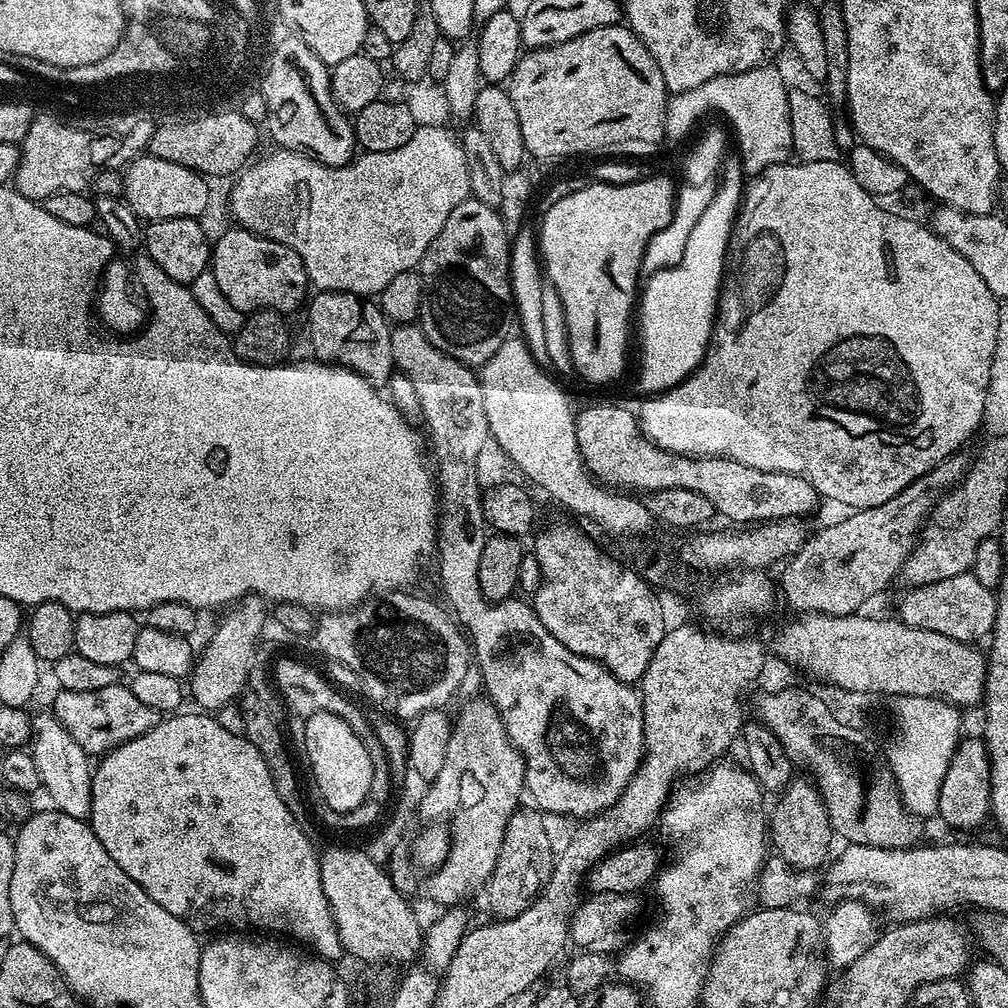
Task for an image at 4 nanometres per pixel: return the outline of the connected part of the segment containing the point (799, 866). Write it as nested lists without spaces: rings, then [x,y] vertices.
[[[793,777],[777,797],[778,802],[773,812],[770,812],[768,830],[775,853],[784,859],[789,867],[797,871],[812,872],[823,861],[823,864],[827,861],[830,838],[833,839],[834,833],[819,787],[807,777],[805,778]]]

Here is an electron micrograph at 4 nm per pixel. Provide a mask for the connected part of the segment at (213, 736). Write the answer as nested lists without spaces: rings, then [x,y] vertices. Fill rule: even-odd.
[[[195,710],[196,712],[184,712],[179,714],[169,715],[167,718],[161,719],[157,724],[149,730],[146,734],[142,734],[138,738],[134,738],[130,742],[120,744],[113,748],[111,752],[103,757],[104,760],[100,765],[95,765],[92,773],[92,813],[90,815],[90,823],[94,834],[98,838],[98,842],[102,842],[102,846],[106,846],[106,854],[110,854],[110,858],[114,858],[114,862],[118,862],[118,866],[122,866],[122,870],[126,870],[126,874],[130,878],[134,878],[134,882],[138,882],[138,886],[142,886],[142,890],[146,890],[146,894],[150,894],[150,898],[154,898],[154,902],[158,902],[158,906],[162,906],[162,910],[166,910],[170,914],[174,914],[174,918],[181,920],[183,924],[188,925],[189,928],[195,930],[197,933],[203,934],[208,932],[211,928],[224,928],[228,930],[248,930],[244,928],[265,928],[268,932],[281,932],[284,936],[293,936],[296,940],[301,940],[304,944],[309,944],[311,951],[317,957],[323,958],[329,962],[336,962],[339,956],[342,956],[342,949],[340,947],[340,935],[336,929],[336,919],[332,917],[332,910],[328,906],[328,899],[322,890],[322,878],[320,877],[320,857],[318,855],[318,848],[312,845],[310,837],[304,833],[305,829],[296,821],[296,816],[290,814],[290,810],[286,806],[286,802],[282,802],[282,798],[278,794],[278,790],[274,786],[274,778],[270,774],[270,770],[266,766],[266,762],[262,758],[262,754],[255,746],[248,741],[247,736],[241,734],[239,731],[231,732],[228,728],[223,728],[218,721],[215,720],[215,715],[205,714],[203,711]]]

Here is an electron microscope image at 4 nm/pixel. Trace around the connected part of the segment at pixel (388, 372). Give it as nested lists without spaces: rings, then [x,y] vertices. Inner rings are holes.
[[[320,290],[315,295],[306,304],[308,340],[312,343],[313,354],[316,355],[313,357],[320,362],[349,368],[364,380],[370,381],[373,386],[387,385],[394,371],[392,328],[389,321],[384,319],[379,303],[369,302],[352,292]]]

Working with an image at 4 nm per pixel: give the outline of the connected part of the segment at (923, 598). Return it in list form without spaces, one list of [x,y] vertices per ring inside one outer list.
[[[971,571],[958,574],[954,578],[942,578],[938,582],[929,584],[917,584],[907,589],[908,593],[900,600],[900,612],[898,618],[906,626],[921,628],[922,630],[934,630],[934,634],[946,634],[946,638],[954,638],[965,642],[980,642],[992,631],[996,621],[996,592],[991,588],[982,586],[978,578]]]

